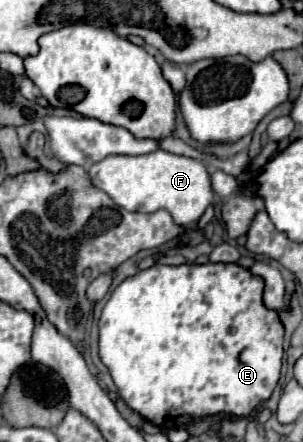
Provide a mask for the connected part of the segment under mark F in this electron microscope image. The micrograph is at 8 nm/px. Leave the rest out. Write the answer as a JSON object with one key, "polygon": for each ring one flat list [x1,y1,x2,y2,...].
{"polygon":[[154,150,142,156,112,154,96,162,90,170,92,182,100,186,110,198,130,212,156,212,160,208,168,210,176,224,198,222,206,208,214,202,214,190,210,174,200,160,176,156,166,150]]}

